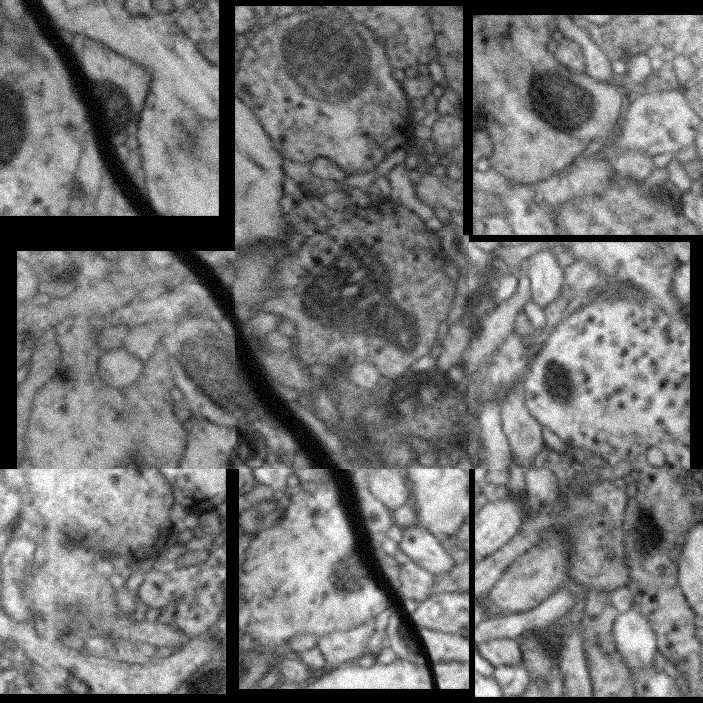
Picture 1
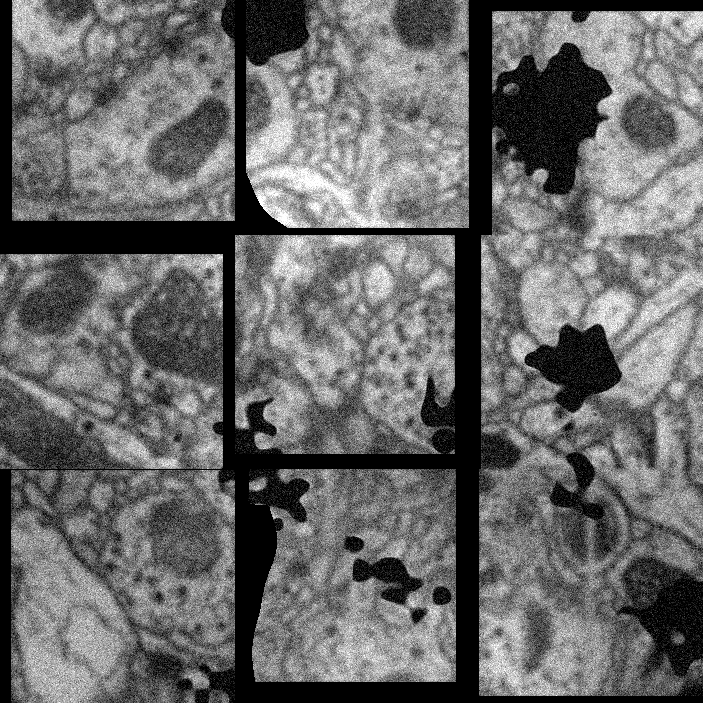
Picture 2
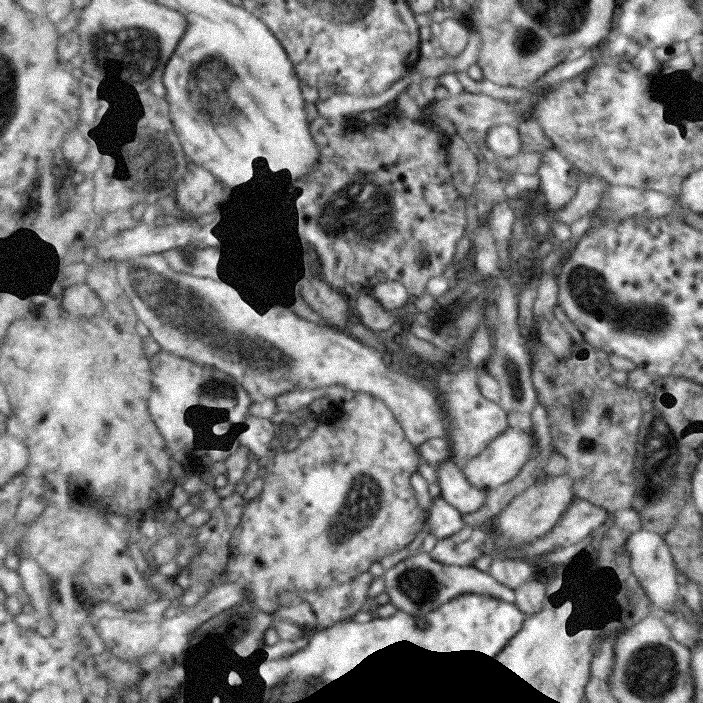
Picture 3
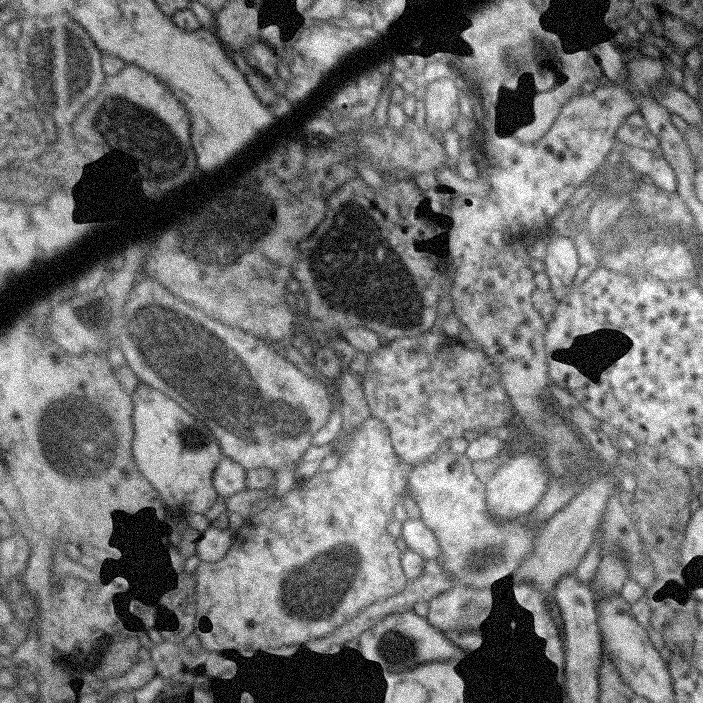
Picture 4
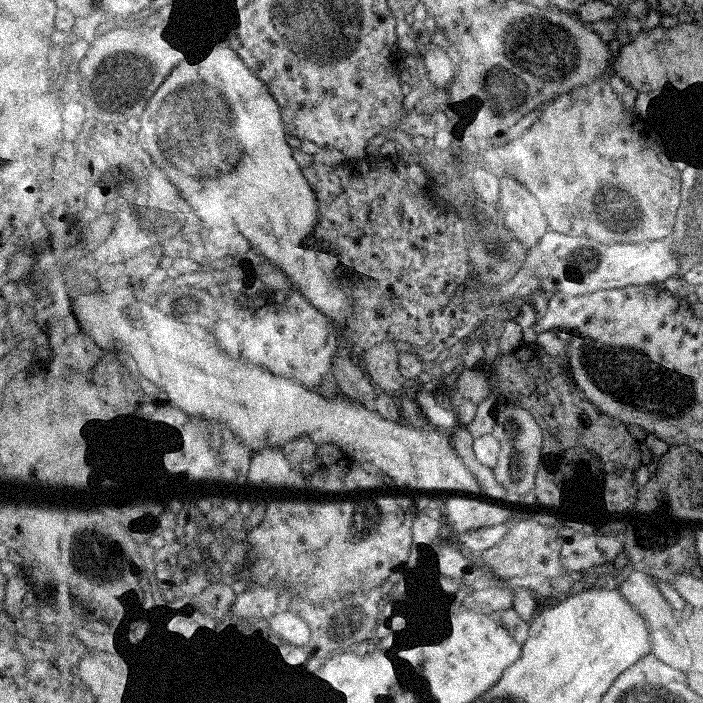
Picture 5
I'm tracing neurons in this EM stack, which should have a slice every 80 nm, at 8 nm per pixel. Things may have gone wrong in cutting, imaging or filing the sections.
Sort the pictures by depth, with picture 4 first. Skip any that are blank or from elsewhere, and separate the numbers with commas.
4, 2, 1, 3, 5

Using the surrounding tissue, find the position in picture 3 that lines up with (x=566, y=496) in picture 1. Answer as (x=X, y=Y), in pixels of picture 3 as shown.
(x=582, y=414)

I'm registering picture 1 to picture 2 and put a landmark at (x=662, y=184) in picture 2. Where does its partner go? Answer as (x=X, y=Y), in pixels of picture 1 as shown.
(x=577, y=165)

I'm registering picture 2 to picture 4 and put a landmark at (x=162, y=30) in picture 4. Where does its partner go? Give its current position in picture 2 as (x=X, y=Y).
(x=694, y=498)

